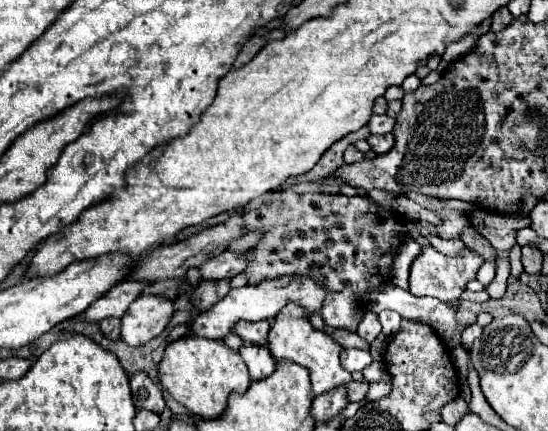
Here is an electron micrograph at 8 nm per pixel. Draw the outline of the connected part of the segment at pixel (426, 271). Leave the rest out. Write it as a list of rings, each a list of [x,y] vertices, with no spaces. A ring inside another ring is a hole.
[[[422,246],[422,252],[410,266],[410,292],[414,296],[434,296],[442,302],[458,300],[466,290],[466,284],[476,278],[478,268],[484,264],[484,258],[468,248],[464,248],[458,256],[446,256],[432,246]]]

